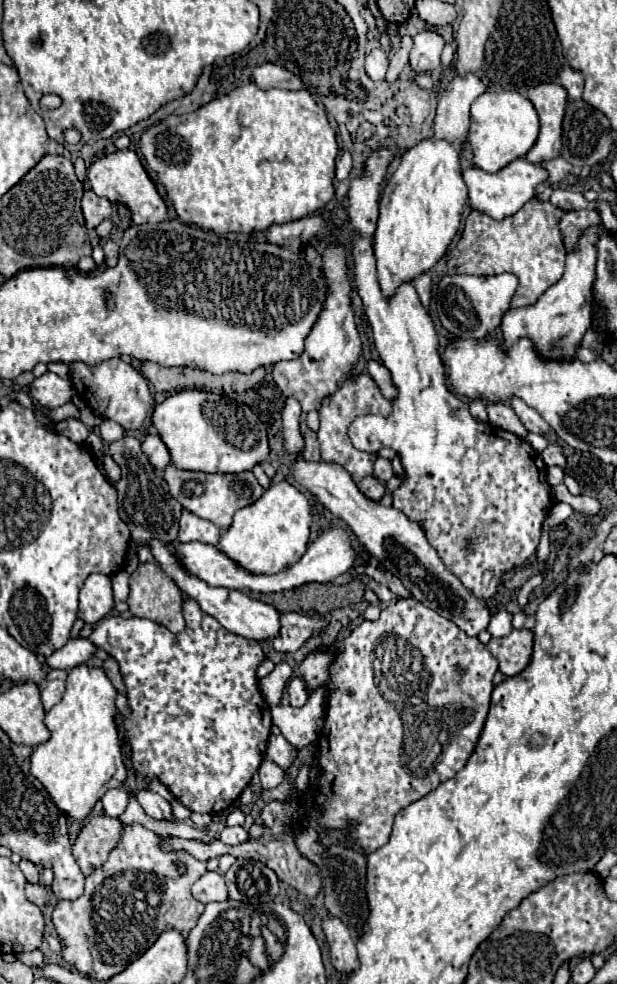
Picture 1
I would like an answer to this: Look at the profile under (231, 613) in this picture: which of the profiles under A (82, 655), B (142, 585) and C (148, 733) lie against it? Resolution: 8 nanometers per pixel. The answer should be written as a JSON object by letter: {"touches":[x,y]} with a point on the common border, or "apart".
{"A":"apart","B":{"touches":[170,578]},"C":{"touches":[219,622]}}

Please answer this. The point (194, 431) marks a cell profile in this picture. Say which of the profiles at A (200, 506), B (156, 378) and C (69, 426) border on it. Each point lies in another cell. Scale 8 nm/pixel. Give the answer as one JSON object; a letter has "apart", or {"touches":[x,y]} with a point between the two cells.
{"A":{"touches":[208,472]},"B":{"touches":[195,388]},"C":"apart"}

